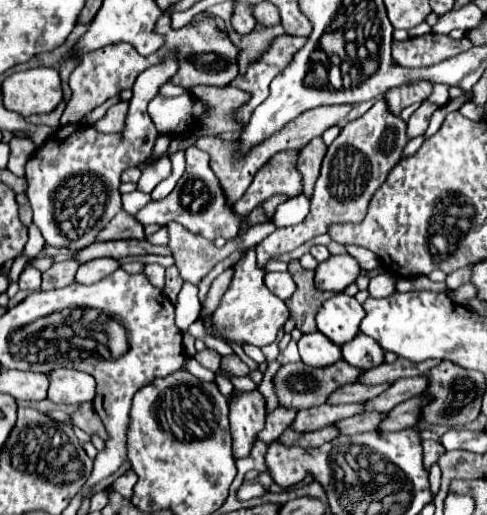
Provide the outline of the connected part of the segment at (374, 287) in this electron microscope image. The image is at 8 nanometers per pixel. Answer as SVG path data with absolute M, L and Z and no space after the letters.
M381 273L371 279L367 291L369 291L369 297L387 297L395 293L395 279L389 273Z

